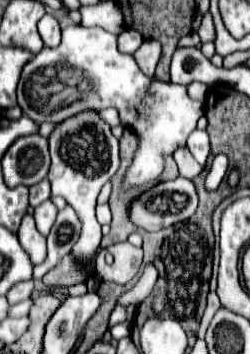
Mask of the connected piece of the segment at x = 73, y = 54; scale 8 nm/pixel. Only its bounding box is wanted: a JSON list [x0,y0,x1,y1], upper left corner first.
[17,24,205,191]

